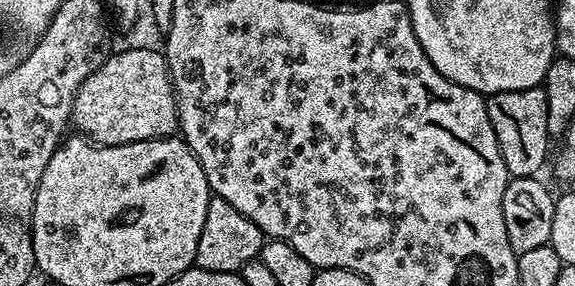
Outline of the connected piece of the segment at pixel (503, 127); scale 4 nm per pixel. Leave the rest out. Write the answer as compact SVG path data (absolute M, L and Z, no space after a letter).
M544 88L490 93L485 106L510 178L537 177L544 165L546 168L547 158L551 153L551 138L547 127L547 95Z

